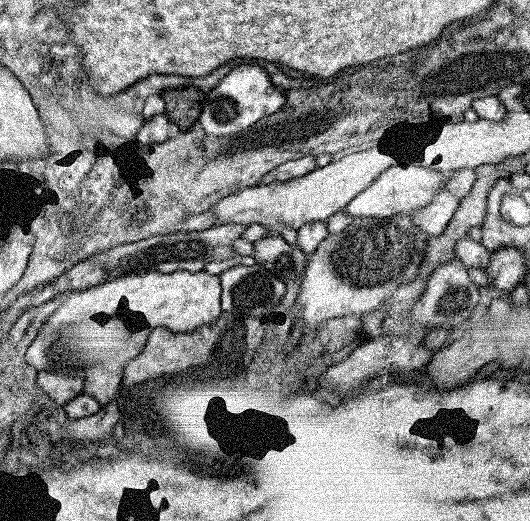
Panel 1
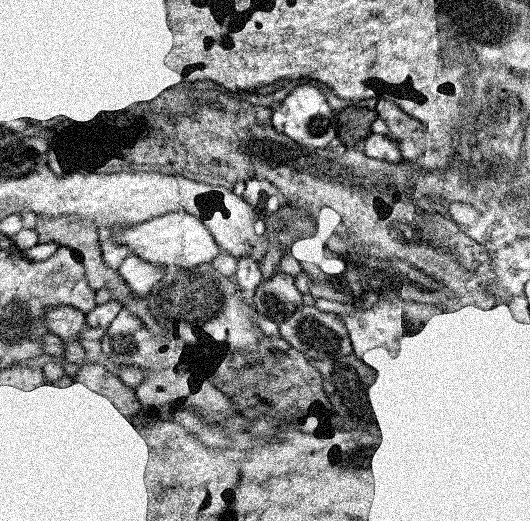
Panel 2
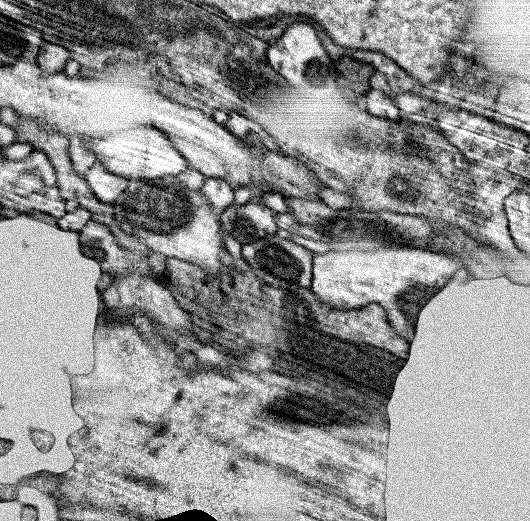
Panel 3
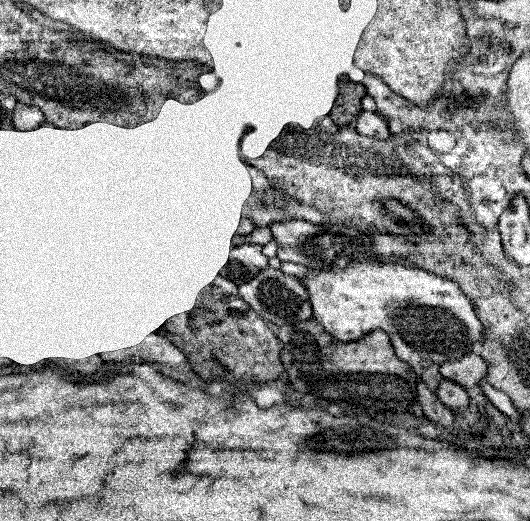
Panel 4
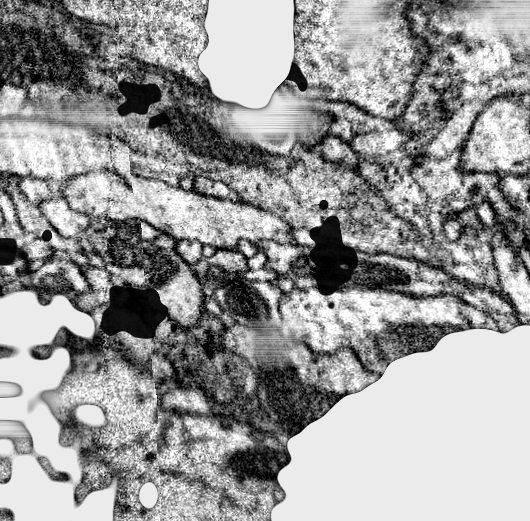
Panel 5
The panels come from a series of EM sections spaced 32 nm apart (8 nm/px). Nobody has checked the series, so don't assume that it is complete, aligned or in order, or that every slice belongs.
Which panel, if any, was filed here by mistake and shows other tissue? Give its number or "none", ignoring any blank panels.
none

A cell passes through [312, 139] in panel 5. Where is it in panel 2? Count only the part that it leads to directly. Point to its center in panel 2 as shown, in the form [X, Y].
[354, 122]

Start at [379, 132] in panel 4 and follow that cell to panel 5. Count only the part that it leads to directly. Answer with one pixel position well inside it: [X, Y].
[335, 151]

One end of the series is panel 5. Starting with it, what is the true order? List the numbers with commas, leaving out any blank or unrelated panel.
5, 1, 3, 2, 4

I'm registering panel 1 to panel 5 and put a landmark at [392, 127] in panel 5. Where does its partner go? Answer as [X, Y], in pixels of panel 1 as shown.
[106, 102]

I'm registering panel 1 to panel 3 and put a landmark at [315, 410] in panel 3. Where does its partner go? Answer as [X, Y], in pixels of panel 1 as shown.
[204, 462]

